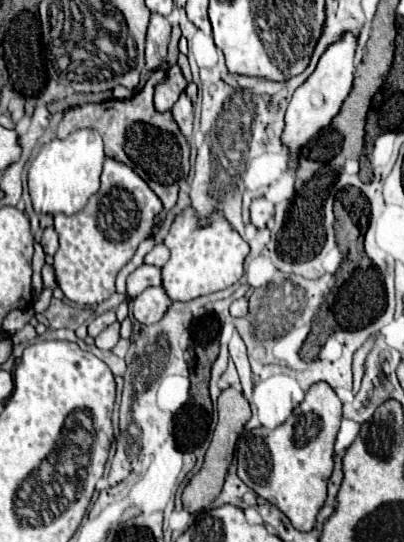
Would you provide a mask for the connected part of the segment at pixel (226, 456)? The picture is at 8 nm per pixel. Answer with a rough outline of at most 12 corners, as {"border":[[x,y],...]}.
{"border":[[233,387],[217,401],[219,423],[205,463],[183,491],[197,513],[219,491],[251,407]]}

